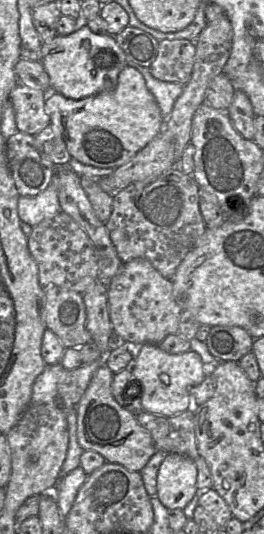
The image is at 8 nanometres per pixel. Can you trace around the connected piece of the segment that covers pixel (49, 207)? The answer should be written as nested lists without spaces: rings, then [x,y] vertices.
[[[54,175],[52,182],[44,191],[33,197],[20,197],[18,201],[20,220],[33,227],[60,211],[56,175]]]

